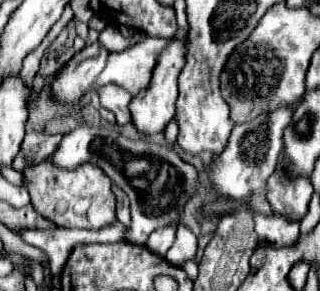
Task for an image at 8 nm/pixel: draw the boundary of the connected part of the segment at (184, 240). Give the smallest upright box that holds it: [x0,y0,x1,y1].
[167,224,197,266]

